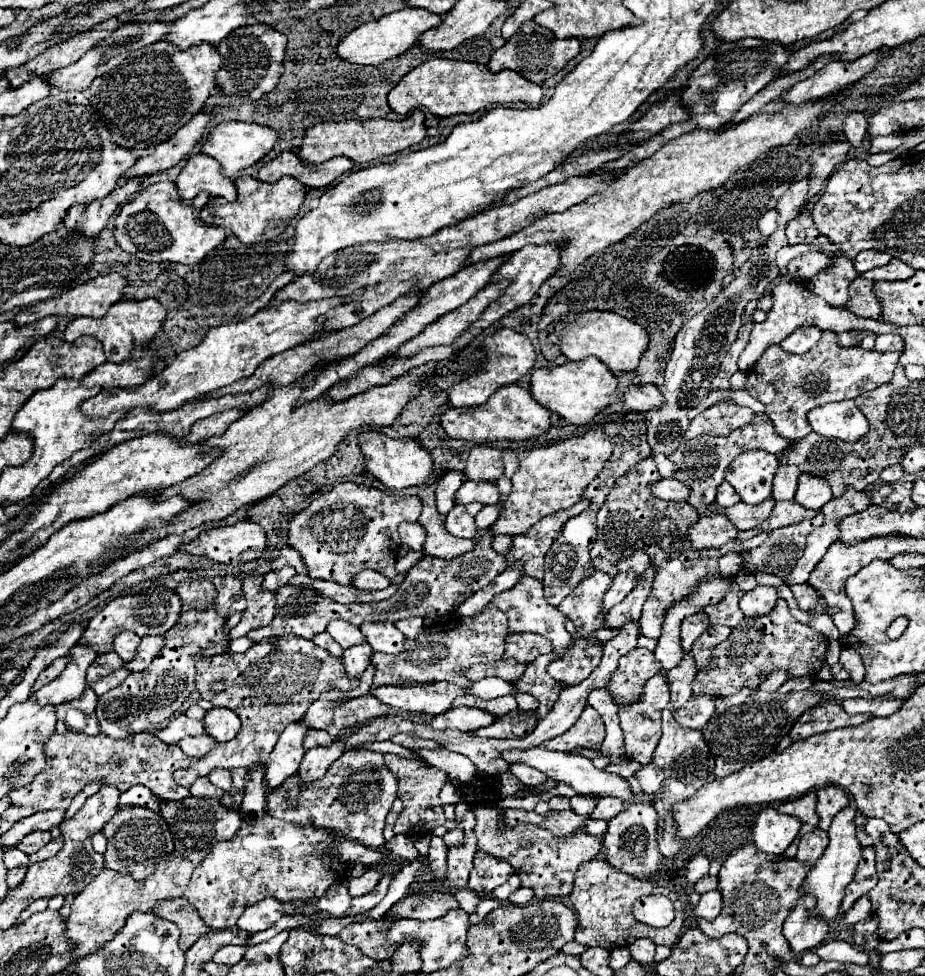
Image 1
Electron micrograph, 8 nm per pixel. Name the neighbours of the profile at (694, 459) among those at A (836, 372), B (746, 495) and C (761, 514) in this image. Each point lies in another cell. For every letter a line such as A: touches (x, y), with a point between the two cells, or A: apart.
A: touches (774, 429)
B: touches (746, 452)
C: touches (706, 507)

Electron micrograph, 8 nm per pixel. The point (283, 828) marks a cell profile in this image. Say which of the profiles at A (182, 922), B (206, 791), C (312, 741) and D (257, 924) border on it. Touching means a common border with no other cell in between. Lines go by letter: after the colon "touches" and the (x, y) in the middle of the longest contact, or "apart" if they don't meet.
A: touches (197, 911)
B: apart
C: apart
D: touches (256, 903)

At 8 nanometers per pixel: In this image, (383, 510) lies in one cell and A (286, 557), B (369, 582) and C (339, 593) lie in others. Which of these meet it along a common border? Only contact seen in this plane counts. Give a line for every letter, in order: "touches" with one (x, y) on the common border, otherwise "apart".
A: touches (301, 558)
B: touches (374, 570)
C: touches (328, 580)

